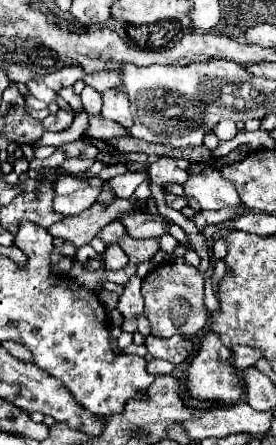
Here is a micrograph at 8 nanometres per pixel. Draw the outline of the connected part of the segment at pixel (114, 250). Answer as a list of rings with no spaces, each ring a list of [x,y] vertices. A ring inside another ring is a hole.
[[[112,244],[104,252],[104,263],[105,267],[112,271],[119,270],[128,264],[128,256],[126,256],[126,252],[118,244]]]

